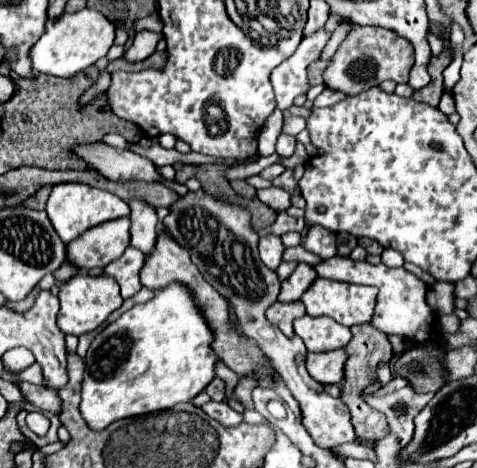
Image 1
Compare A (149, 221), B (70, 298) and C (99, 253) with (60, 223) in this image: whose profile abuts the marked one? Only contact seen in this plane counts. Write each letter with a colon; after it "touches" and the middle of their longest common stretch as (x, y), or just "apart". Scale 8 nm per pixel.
A: touches (128, 207)
B: apart
C: touches (96, 226)

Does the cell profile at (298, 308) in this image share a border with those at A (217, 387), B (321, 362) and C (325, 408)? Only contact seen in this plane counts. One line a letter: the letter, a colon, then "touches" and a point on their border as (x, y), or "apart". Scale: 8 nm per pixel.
A: apart
B: apart
C: touches (274, 324)

